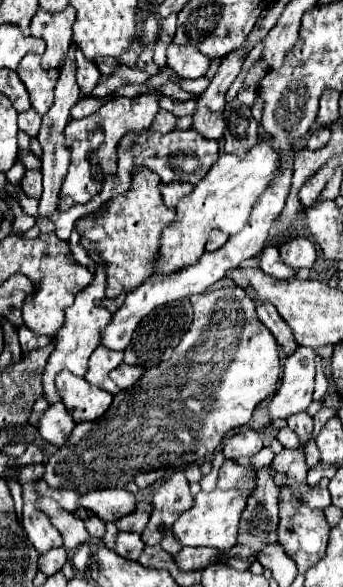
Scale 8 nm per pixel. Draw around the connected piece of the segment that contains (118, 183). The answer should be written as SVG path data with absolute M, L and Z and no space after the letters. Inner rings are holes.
M187 129L187 131L171 131L171 133L151 133L151 131L143 131L137 139L133 139L131 135L127 135L121 141L119 147L119 169L115 177L105 179L101 195L97 195L97 199L93 199L93 203L85 203L85 205L74 205L68 211L56 211L51 218L56 225L56 235L61 240L68 241L75 224L75 221L82 216L89 215L93 211L97 211L105 201L109 201L113 195L121 195L129 189L131 185L131 169L135 165L145 165L151 171L155 171L165 183L171 181L187 181L191 185L197 185L213 167L213 163L217 163L219 159L219 145L217 141L209 141L205 137L201 137L197 131ZM175 155L175 157L173 157ZM175 163L175 169L173 169Z

